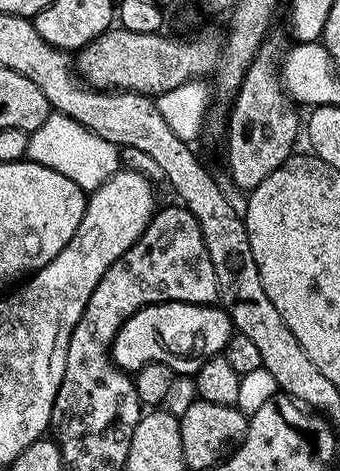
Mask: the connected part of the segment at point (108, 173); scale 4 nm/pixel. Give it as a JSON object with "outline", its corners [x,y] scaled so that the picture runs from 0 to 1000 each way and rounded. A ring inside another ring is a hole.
{"outline":[[[150,236],[129,268],[85,282],[85,291],[88,299],[76,312],[85,346],[150,357],[212,378],[212,386],[224,386],[224,395],[235,395],[256,412],[279,408],[297,391],[318,386],[318,378],[329,378],[338,365],[350,363],[350,308],[294,293],[279,280],[235,268],[235,259],[200,251],[182,238]]]}

